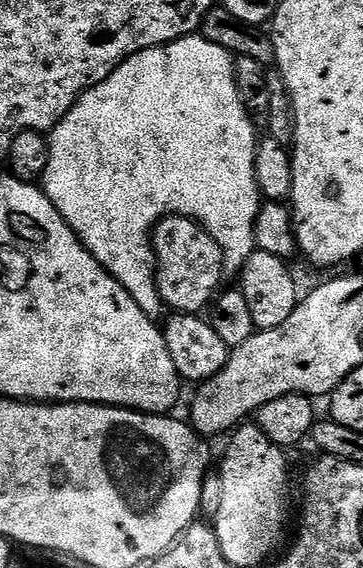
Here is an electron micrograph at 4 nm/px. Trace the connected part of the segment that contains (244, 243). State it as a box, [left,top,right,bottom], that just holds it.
[42,34,262,318]

